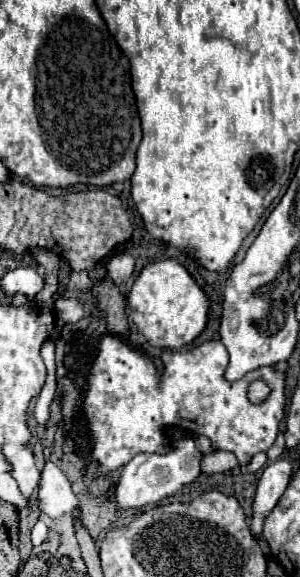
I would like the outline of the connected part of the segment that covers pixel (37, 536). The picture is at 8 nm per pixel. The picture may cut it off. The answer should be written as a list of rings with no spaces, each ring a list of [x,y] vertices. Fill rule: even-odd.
[[[38,520],[38,522],[34,524],[34,528],[32,528],[32,544],[34,544],[34,546],[42,544],[42,542],[46,540],[46,536],[48,536],[48,526],[46,526],[42,520]]]

